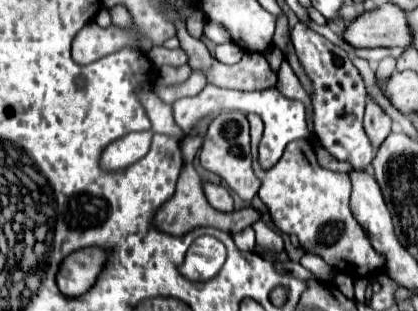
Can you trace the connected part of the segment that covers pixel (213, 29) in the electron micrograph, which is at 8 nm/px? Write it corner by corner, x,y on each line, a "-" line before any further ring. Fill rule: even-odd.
211,21
205,23
205,35
207,35
211,41
215,41
215,43
229,43
229,41
231,41
229,33
227,33
223,27
219,27
219,25
211,23

